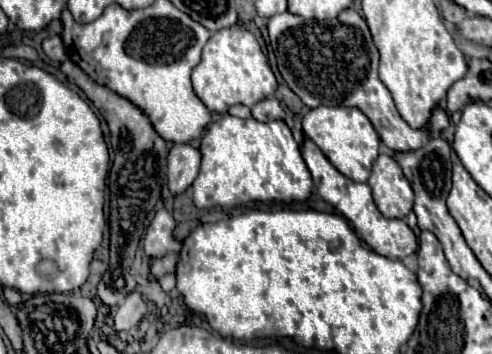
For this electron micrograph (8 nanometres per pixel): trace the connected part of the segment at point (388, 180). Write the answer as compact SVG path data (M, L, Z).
M381 153L377 157L367 183L377 209L387 219L403 219L413 209L413 189L391 155Z

